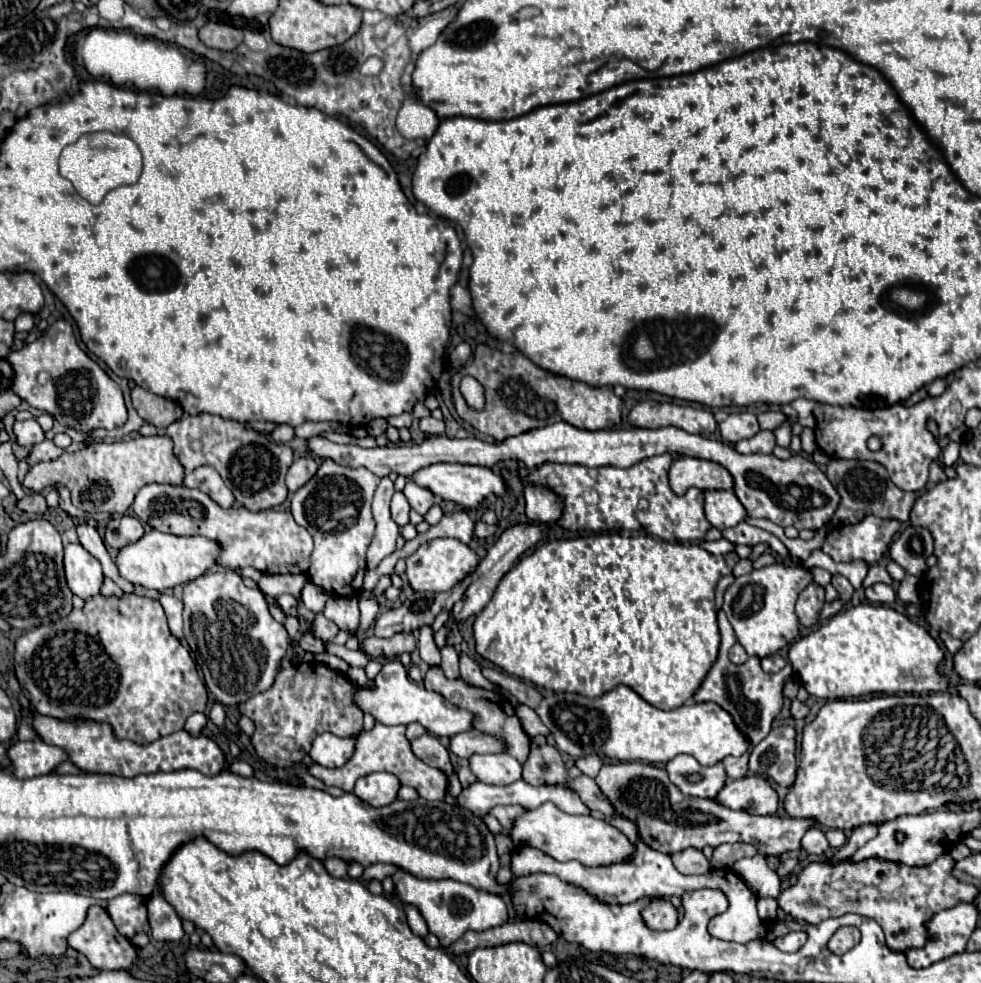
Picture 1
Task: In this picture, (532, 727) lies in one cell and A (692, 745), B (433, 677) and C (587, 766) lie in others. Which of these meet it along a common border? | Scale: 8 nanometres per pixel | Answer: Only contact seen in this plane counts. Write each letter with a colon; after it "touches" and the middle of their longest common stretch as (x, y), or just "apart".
A: touches (543, 723)
B: touches (521, 723)
C: apart

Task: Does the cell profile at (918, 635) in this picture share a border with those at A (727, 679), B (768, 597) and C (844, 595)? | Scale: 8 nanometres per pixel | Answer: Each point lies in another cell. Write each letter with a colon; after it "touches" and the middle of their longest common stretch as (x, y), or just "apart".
A: touches (791, 666)
B: touches (793, 641)
C: touches (835, 614)

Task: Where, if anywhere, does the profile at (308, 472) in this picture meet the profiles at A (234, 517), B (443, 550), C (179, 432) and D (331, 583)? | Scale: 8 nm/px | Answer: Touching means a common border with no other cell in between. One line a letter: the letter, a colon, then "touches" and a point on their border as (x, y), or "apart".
A: apart
B: apart
C: touches (286, 474)
D: touches (307, 481)

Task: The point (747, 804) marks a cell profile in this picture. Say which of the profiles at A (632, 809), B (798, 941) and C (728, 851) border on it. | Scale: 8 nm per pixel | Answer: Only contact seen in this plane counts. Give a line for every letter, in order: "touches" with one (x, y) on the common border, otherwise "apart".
A: touches (742, 809)
B: apart
C: apart

